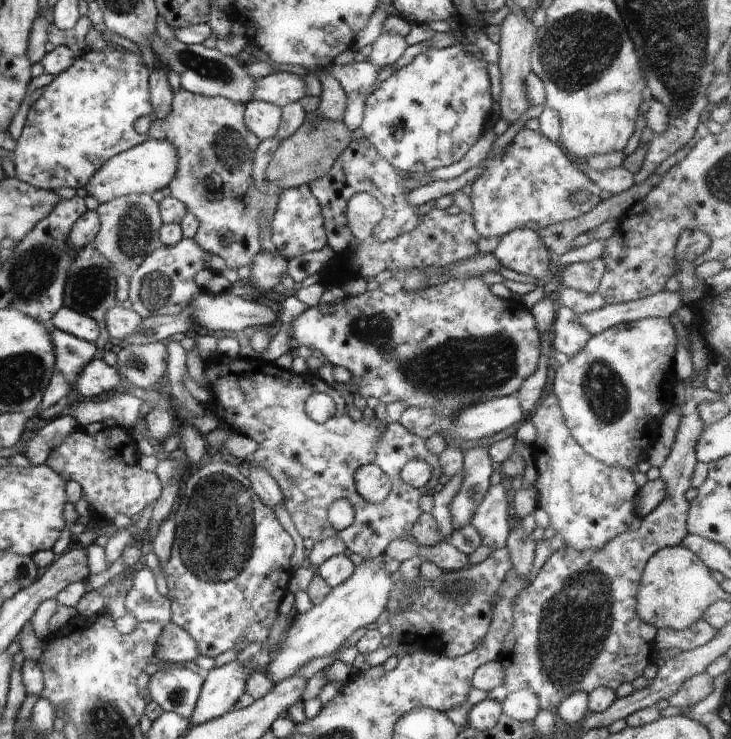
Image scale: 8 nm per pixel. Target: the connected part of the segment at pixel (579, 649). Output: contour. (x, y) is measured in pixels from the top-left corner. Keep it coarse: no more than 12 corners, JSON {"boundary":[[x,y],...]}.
{"boundary":[[682,415],[664,500],[606,547],[553,552],[513,602],[503,685],[540,710],[653,660],[636,591],[681,544],[706,428]]}

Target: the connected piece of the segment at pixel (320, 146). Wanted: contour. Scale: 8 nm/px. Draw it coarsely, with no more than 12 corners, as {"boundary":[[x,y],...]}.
{"boundary":[[343,121],[306,123],[272,154],[283,191],[324,176],[352,141]]}

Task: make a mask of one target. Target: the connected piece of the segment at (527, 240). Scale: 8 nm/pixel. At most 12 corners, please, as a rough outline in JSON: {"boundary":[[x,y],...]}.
{"boundary":[[532,229],[502,235],[493,251],[500,265],[536,280],[550,256]]}

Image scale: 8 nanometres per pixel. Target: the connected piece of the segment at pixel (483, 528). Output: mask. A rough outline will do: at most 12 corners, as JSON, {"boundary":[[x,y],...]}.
{"boundary":[[502,483],[491,486],[471,520],[481,544],[507,546],[513,525]]}

